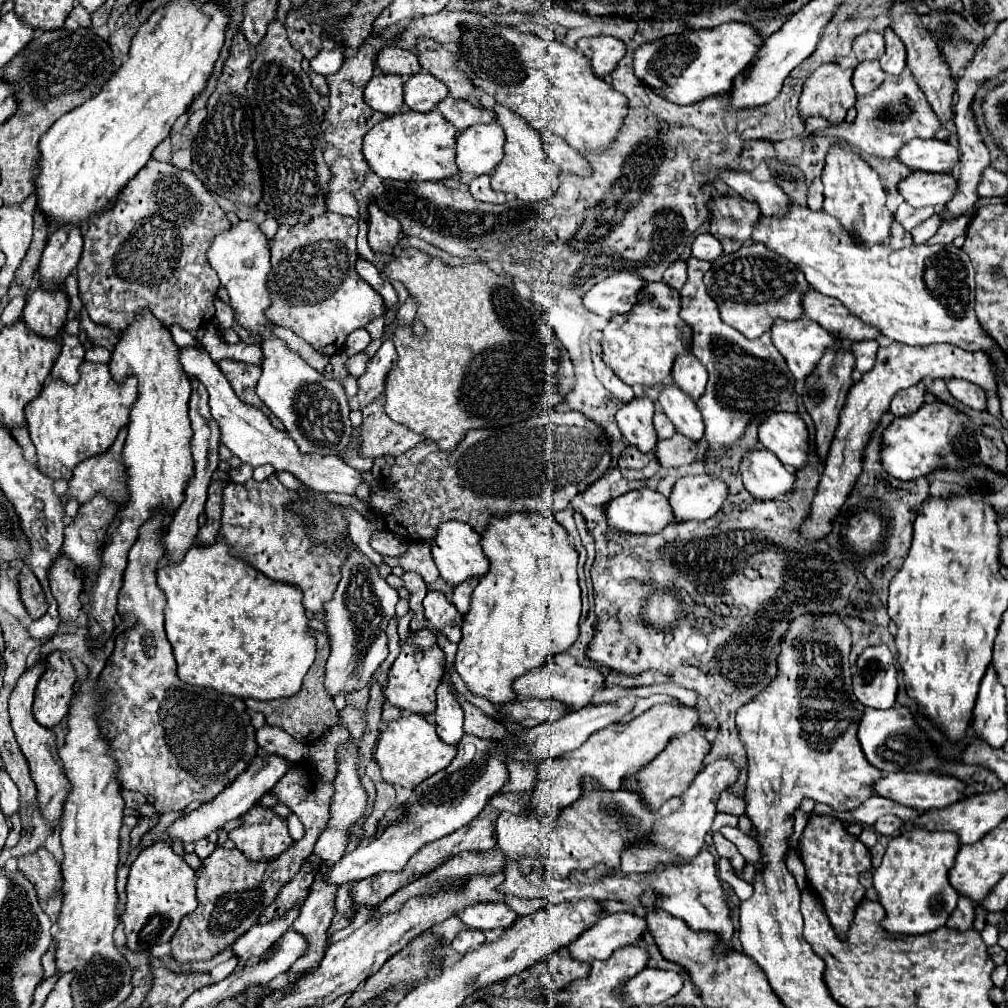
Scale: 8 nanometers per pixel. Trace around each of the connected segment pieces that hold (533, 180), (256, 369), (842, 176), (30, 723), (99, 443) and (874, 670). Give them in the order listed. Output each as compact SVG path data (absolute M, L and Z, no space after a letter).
M494 103L492 109L496 113L496 121L506 131L506 145L504 145L506 155L492 173L492 189L512 193L518 199L528 201L528 203L552 199L554 193L558 191L558 167L550 161L550 157L546 157L540 133L532 129L524 117L510 111L508 107Z
M226 359L226 361L220 361L218 367L220 367L220 371L226 375L226 379L228 379L228 383L232 385L234 393L240 395L240 399L242 399L246 405L258 407L262 413L270 415L270 423L272 423L278 431L284 429L284 425L278 423L278 419L268 411L268 407L266 407L266 405L258 399L258 395L256 395L256 383L258 383L258 379L260 379L260 375L262 375L260 365L248 365L248 363L238 363L238 361Z
M832 147L826 157L826 167L822 173L824 185L824 213L836 217L842 227L854 231L854 239L864 245L878 245L890 239L890 225L894 221L892 213L886 209L886 191L878 173L862 161L858 153L850 149Z
M40 659L34 665L26 667L26 671L18 679L18 683L16 683L16 687L14 687L12 695L10 695L10 719L12 719L12 729L16 733L18 745L20 745L22 753L28 759L32 779L36 783L36 787L38 787L38 803L40 803L42 815L54 825L60 819L60 815L62 815L62 805L66 801L66 793L68 793L70 785L66 785L66 777L62 773L62 761L60 761L58 751L56 751L56 737L54 737L54 733L50 729L42 727L34 719L34 715L32 715L34 689L36 689L36 685L38 685L38 681L40 681L44 671L46 671L46 659Z
M84 361L80 381L68 385L62 379L46 381L42 393L24 409L30 439L36 447L38 469L52 479L72 479L72 469L98 453L104 453L128 423L128 413L136 401L136 377L128 375L124 383L114 381L106 363Z
M872 645L856 661L854 695L866 707L888 709L896 703L898 671L888 645Z

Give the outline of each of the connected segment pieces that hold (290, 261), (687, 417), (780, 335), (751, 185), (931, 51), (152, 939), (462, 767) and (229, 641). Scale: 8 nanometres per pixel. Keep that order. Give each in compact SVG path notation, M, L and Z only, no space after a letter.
M326 213L326 217L316 217L314 221L310 221L310 225L296 225L296 227L280 225L274 241L270 243L272 271L268 285L270 293L274 295L274 301L272 307L266 311L266 315L280 327L292 329L298 337L302 337L316 351L328 357L344 347L346 337L352 331L366 327L372 319L384 315L386 311L382 297L356 273L356 259L358 259L356 235L358 235L358 221L354 217Z
M666 383L658 395L658 403L662 411L668 415L668 419L674 423L678 433L684 433L686 437L700 441L704 433L702 413L694 399L684 393L676 383Z
M800 317L796 321L778 319L772 325L772 341L774 341L776 349L782 353L782 357L786 359L788 369L792 371L792 375L798 381L806 381L816 371L818 361L824 357L824 353L828 349L832 349L832 351L840 351L842 349L842 343L838 341L838 337L834 337L832 333L826 333L826 329L822 329L820 325L814 325L814 321L810 321L806 317Z
M724 171L722 173L724 183L738 195L742 195L746 201L752 201L760 207L764 217L782 217L790 211L792 203L790 197L774 183L760 183L750 177L750 173L744 171Z
M894 5L894 13L890 13L892 19L892 29L896 29L898 37L902 39L906 53L908 53L908 69L912 71L916 83L920 85L920 89L926 93L930 105L934 107L934 111L938 113L938 117L942 117L942 123L950 121L952 117L952 97L954 97L954 81L950 77L950 69L934 41L934 37L930 35L928 29L924 29L920 25L920 19L916 15L914 9L906 9L906 5Z
M156 841L154 845L140 851L140 855L130 865L128 885L126 885L126 911L122 921L126 925L126 945L132 951L148 951L154 945L172 939L184 915L198 907L196 899L196 873L188 867L182 855L176 855L166 841Z
M464 735L458 743L458 753L452 763L422 781L412 791L410 799L404 803L404 817L386 827L376 841L366 845L360 843L358 849L346 853L342 861L330 869L328 881L342 885L346 881L360 881L382 871L402 871L418 849L474 821L488 799L496 795L506 783L506 765L502 765L502 751L496 747L498 745L490 745L488 741L482 741L474 735Z
M224 543L192 545L184 559L158 569L158 585L166 593L166 635L174 649L178 675L184 683L210 687L242 699L278 699L298 693L316 655L316 639L308 625L298 587L278 583L230 553Z

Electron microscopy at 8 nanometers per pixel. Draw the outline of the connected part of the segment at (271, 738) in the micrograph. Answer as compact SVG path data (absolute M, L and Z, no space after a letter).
M266 725L266 727L258 729L256 731L256 741L262 747L262 751L282 755L282 757L290 759L292 763L300 763L300 761L308 759L308 747L294 741L288 733L284 733L278 727Z

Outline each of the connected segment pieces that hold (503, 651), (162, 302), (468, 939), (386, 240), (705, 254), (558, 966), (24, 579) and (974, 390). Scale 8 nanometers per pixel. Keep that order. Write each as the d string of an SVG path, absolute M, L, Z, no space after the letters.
M514 513L510 517L490 521L490 529L486 529L482 535L482 549L490 559L490 571L480 577L480 583L472 593L472 609L464 615L456 671L472 695L484 697L490 703L502 707L510 701L518 701L518 693L512 689L512 685L522 673L544 665L552 653L568 651L580 635L582 599L576 577L578 553L568 543L566 529L554 519L552 513Z
M150 159L138 175L134 175L126 189L118 195L118 201L110 213L94 217L84 229L84 251L78 263L78 287L80 299L92 317L100 325L108 325L114 331L124 331L138 309L146 307L168 327L178 323L186 331L196 331L214 317L214 295L220 287L218 275L208 265L206 251L212 237L220 233L220 205L206 191L192 171L174 167L172 163L162 163Z
M466 929L466 931L460 931L456 935L456 939L452 941L452 949L460 955L472 951L474 947L482 945L484 943L484 933L482 931L474 931L474 929Z
M370 205L368 239L374 253L392 255L394 247L400 243L400 223L398 219L382 213L376 205Z
M702 233L694 239L692 255L704 261L714 261L716 257L722 255L722 243L712 233Z
M554 953L546 965L556 989L568 989L576 979L584 979L590 973L590 963L570 961L570 957L558 957L558 953Z
M28 565L22 567L18 581L20 581L20 599L22 599L24 607L28 609L32 619L40 619L48 609L40 581L36 579L36 575L32 573L32 569Z
M948 379L946 389L950 391L950 395L956 401L960 401L972 409L980 409L980 411L986 409L986 393L984 393L984 389L978 389L978 385L970 383L970 381L962 381L962 379Z

